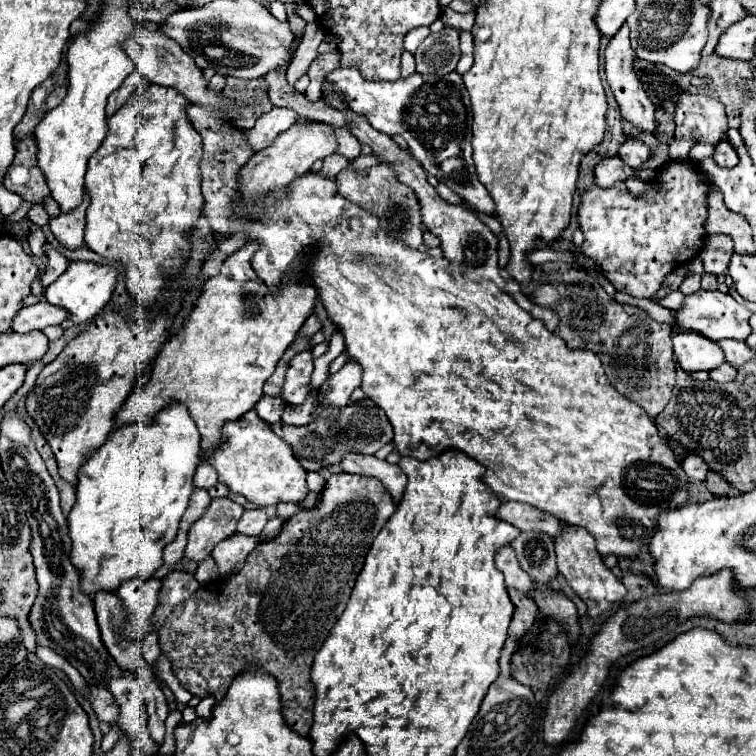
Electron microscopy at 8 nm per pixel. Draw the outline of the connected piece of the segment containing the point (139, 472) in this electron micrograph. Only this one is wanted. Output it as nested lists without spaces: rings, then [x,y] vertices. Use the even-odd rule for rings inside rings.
[[[170,404],[166,410],[162,410],[156,416],[156,422],[150,426],[140,426],[140,424],[126,424],[122,428],[116,428],[114,432],[110,432],[108,440],[94,452],[88,456],[88,460],[84,462],[84,466],[78,472],[78,486],[76,486],[76,504],[72,506],[70,514],[68,514],[68,536],[72,540],[72,550],[70,550],[70,558],[72,564],[76,566],[78,574],[80,574],[80,588],[84,594],[88,594],[90,598],[94,598],[98,592],[116,592],[118,586],[124,580],[130,578],[150,578],[164,562],[162,562],[162,550],[166,544],[170,544],[176,538],[176,530],[178,530],[178,522],[188,506],[190,494],[194,492],[194,472],[198,468],[200,462],[200,432],[194,424],[194,420],[190,418],[188,410],[182,404]]]

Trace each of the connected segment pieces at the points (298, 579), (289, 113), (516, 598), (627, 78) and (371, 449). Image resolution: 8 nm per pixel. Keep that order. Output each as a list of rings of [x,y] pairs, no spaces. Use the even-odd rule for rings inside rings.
[[[340,472],[340,474],[332,474],[330,480],[326,482],[326,488],[322,492],[322,502],[318,508],[314,510],[308,510],[308,512],[300,512],[296,516],[292,516],[290,520],[284,522],[280,534],[268,542],[260,542],[246,558],[244,562],[244,568],[240,572],[236,572],[234,576],[230,578],[224,578],[224,580],[216,580],[212,584],[204,584],[196,590],[196,594],[186,600],[184,604],[178,604],[172,614],[168,616],[168,620],[164,622],[164,626],[160,628],[158,632],[158,638],[160,638],[160,646],[162,646],[162,654],[170,660],[172,664],[172,672],[176,674],[176,678],[180,680],[182,688],[186,688],[192,696],[198,696],[198,698],[206,698],[206,696],[214,696],[216,702],[220,702],[224,696],[226,696],[226,690],[228,686],[232,684],[232,680],[236,676],[240,676],[246,668],[250,668],[252,664],[268,674],[272,674],[276,680],[278,680],[278,688],[280,688],[280,700],[282,700],[282,716],[286,720],[286,724],[298,732],[300,736],[308,736],[310,732],[310,726],[312,726],[312,706],[314,706],[314,688],[312,688],[312,682],[310,682],[310,668],[312,668],[312,660],[314,660],[314,654],[316,650],[324,644],[328,632],[332,630],[332,626],[336,624],[336,620],[340,618],[340,614],[344,612],[346,604],[348,604],[348,598],[350,598],[350,592],[354,588],[354,582],[362,570],[362,564],[364,564],[364,558],[374,542],[374,538],[378,536],[380,528],[388,522],[388,518],[392,516],[392,512],[396,510],[396,504],[392,500],[392,496],[386,492],[386,488],[382,486],[380,480],[376,478],[362,478],[362,476],[356,476],[356,474],[346,474],[346,472]]]
[[[272,108],[268,114],[262,114],[256,120],[256,126],[252,130],[248,130],[248,142],[250,146],[258,152],[266,146],[270,146],[274,142],[274,138],[284,132],[286,128],[290,128],[294,122],[298,120],[298,114],[294,110],[286,110],[286,108]]]
[[[508,588],[508,596],[514,604],[514,618],[510,622],[510,636],[522,638],[536,622],[538,606],[534,604],[534,600],[530,600],[528,596],[524,596],[522,592],[516,592],[512,588]]]
[[[624,24],[610,40],[606,52],[604,52],[604,70],[606,70],[606,78],[608,78],[608,84],[614,92],[614,98],[620,106],[620,112],[622,116],[634,126],[634,128],[640,128],[640,130],[648,130],[648,132],[654,132],[656,128],[656,122],[654,122],[654,104],[650,102],[648,94],[644,92],[642,88],[642,82],[640,78],[636,76],[636,70],[634,70],[634,62],[636,62],[636,54],[632,52],[630,48],[630,28],[628,24]]]
[[[368,398],[342,408],[336,420],[314,420],[306,426],[290,426],[284,422],[276,422],[272,424],[272,430],[292,446],[294,456],[308,472],[318,472],[320,468],[340,464],[344,454],[348,454],[350,450],[356,450],[360,454],[374,454],[382,446],[392,442],[390,422],[386,420],[384,412]]]

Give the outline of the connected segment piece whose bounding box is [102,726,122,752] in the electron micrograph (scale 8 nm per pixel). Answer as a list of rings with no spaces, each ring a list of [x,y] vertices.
[[[112,726],[112,730],[102,738],[102,752],[106,752],[106,750],[112,750],[112,746],[118,742],[118,738],[120,738],[120,734],[122,734],[122,730],[118,728],[118,726]]]

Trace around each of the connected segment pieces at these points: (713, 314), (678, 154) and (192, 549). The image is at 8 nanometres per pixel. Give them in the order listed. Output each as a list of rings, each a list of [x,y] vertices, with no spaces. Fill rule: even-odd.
[[[698,290],[690,296],[684,298],[682,306],[676,310],[676,328],[678,330],[688,330],[688,332],[698,332],[706,336],[712,342],[718,342],[722,338],[732,338],[732,340],[746,340],[748,334],[752,332],[748,318],[750,310],[740,306],[730,294],[722,294],[718,290]]]
[[[682,92],[676,98],[676,110],[674,110],[674,122],[676,122],[676,136],[670,142],[670,158],[688,158],[688,150],[696,142],[706,142],[706,144],[718,144],[724,134],[728,132],[728,120],[724,106],[710,96],[700,96],[700,94],[690,94]]]
[[[228,498],[212,500],[206,514],[190,528],[188,546],[184,556],[194,562],[202,562],[210,556],[212,548],[236,532],[236,522],[240,520],[244,508]]]

